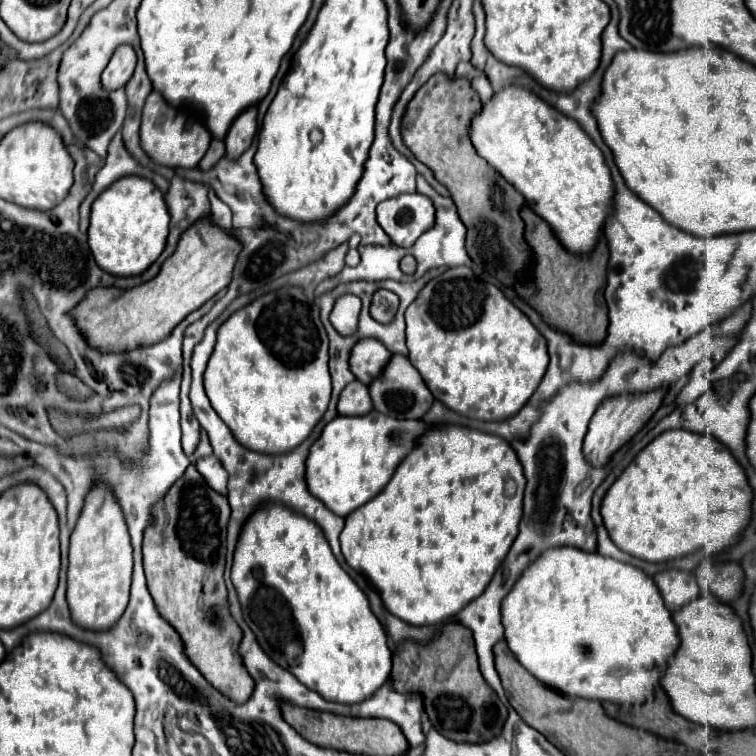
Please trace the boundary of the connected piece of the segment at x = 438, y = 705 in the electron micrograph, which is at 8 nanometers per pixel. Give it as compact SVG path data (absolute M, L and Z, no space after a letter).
M448 624L428 646L404 642L394 656L392 678L398 692L420 692L432 726L448 740L484 744L500 736L508 718L506 706L480 674L472 632L462 624Z

